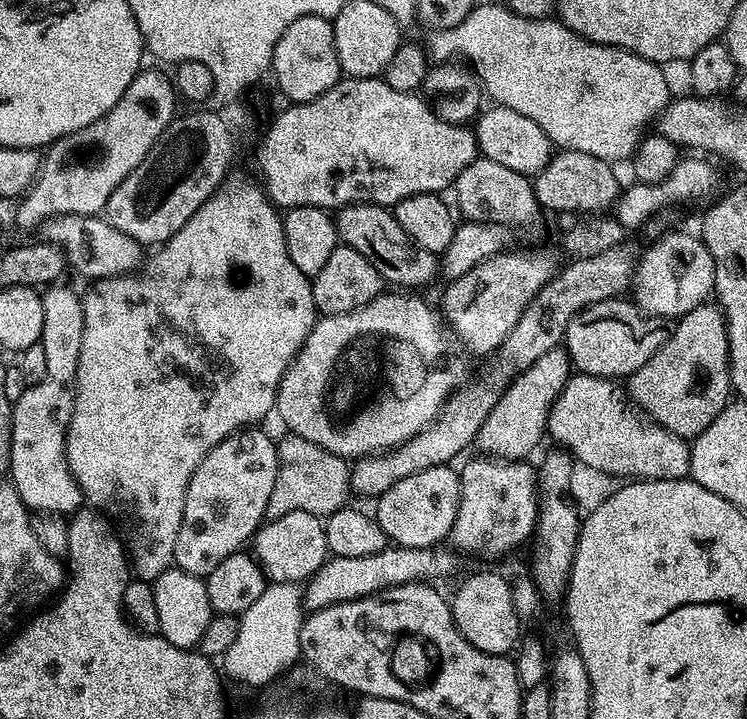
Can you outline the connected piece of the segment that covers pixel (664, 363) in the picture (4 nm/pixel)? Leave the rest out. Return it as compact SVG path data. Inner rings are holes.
M705 302L675 321L668 340L644 365L627 377L631 403L666 430L694 438L730 403L728 322L715 303Z

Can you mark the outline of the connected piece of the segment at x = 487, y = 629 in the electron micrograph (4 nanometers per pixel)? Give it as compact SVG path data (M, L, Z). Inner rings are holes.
M476 572L460 584L456 597L451 597L452 617L456 629L478 650L495 656L508 656L521 639L520 615L514 610L512 585L496 572Z

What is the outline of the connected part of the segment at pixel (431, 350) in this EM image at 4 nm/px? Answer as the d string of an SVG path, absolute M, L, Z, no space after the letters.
M392 290L387 294L381 294L371 300L366 306L356 308L352 312L343 312L333 316L321 315L317 319L316 325L310 330L306 342L298 350L298 354L292 360L292 365L286 370L282 382L276 388L276 407L275 415L280 415L280 420L285 424L287 431L293 436L301 436L318 446L322 450L330 450L330 454L343 456L349 462L355 462L365 456L387 452L397 448L399 444L406 443L410 438L414 438L427 428L433 420L437 419L440 409L443 408L448 397L465 383L469 375L468 364L460 357L462 353L461 345L458 343L455 332L442 319L441 313L436 312L424 300L419 300L416 294L401 294L399 291Z

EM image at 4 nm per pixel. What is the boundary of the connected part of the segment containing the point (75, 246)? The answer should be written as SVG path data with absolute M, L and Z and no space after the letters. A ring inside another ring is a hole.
M99 215L49 217L44 222L42 231L43 239L47 243L60 246L71 269L73 266L80 275L90 278L89 280L129 275L137 271L144 260L143 247Z

